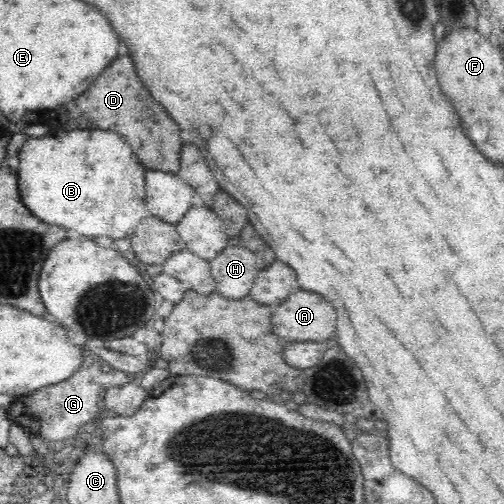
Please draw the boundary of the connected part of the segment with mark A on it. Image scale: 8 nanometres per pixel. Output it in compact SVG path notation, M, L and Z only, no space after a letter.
M294 290L274 312L272 326L274 326L272 328L274 334L288 338L288 340L284 340L286 343L293 341L327 341L334 334L334 328L336 328L336 312L334 312L332 304L328 300L324 300L319 294Z

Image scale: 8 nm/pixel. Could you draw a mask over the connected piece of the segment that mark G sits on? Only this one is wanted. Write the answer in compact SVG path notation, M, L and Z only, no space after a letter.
M89 352L83 362L77 372L63 383L40 388L16 400L10 407L13 422L22 426L28 435L40 435L54 443L71 444L70 440L81 426L92 424L92 420L98 416L101 400L107 390L114 385L126 386L133 381L131 376L118 369L112 368L107 374L102 372L104 362Z

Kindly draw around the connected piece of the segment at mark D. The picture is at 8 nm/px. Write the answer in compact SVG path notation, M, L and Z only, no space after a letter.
M130 56L116 58L98 76L96 84L92 84L78 100L72 100L72 104L68 104L68 114L64 116L64 120L64 124L70 126L66 130L102 128L118 132L130 144L130 148L136 152L147 170L175 174L179 171L182 152L180 128L144 88L144 84L136 76L136 68Z

